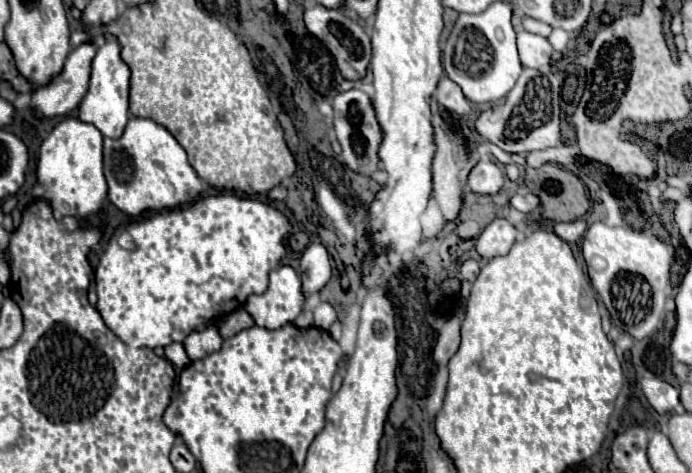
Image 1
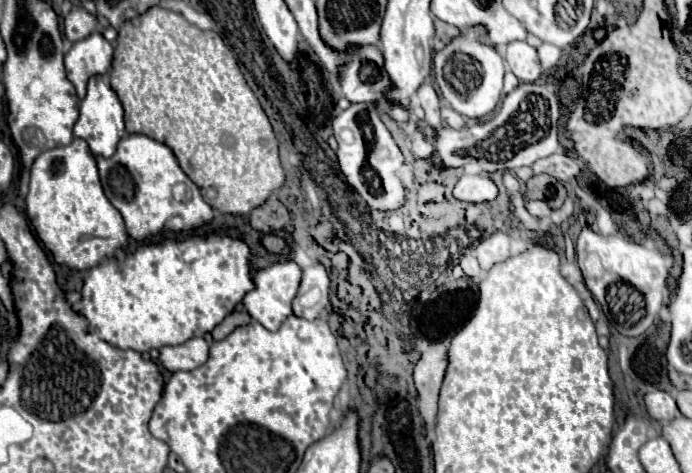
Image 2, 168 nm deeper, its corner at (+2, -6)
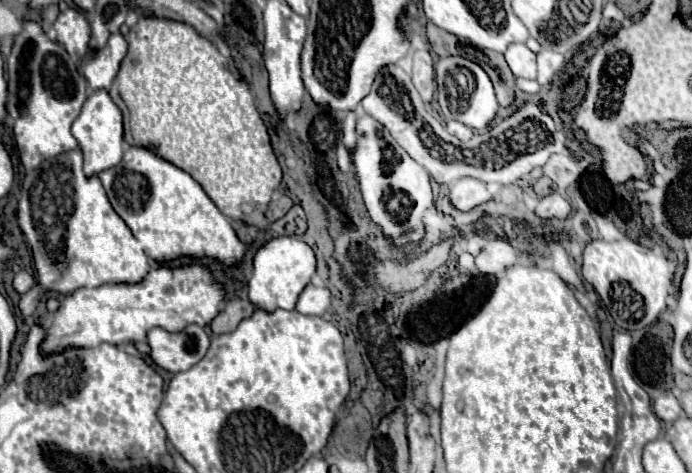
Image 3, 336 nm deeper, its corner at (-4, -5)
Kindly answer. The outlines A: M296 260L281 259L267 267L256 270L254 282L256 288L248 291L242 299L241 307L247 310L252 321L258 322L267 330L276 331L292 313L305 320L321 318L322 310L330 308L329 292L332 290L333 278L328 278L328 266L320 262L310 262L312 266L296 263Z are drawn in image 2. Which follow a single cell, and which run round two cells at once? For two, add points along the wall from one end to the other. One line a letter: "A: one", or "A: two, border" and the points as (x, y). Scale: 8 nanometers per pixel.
A: two, border (301, 266), (298, 289), (291, 302), (291, 310), (293, 312)

